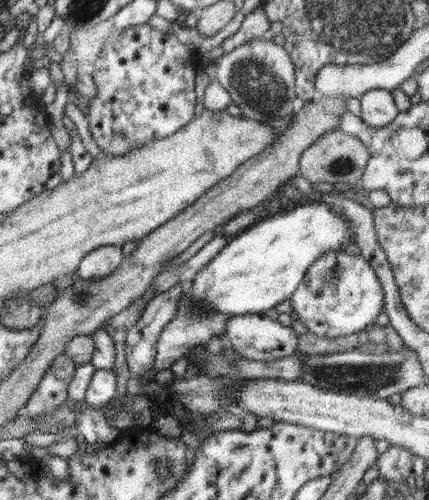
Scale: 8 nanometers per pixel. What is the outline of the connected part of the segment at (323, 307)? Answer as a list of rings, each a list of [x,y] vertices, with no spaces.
[[[326,250],[321,258],[317,258],[307,269],[289,301],[309,333],[329,338],[361,332],[367,326],[376,324],[377,316],[384,311],[384,292],[373,267],[361,255],[354,256],[343,250]]]

